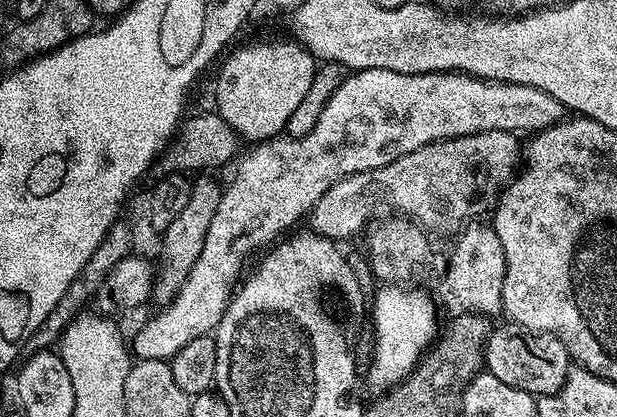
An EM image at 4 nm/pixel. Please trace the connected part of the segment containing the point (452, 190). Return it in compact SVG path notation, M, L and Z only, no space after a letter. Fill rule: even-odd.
M488 130L471 136L457 136L451 140L437 140L421 147L420 150L404 154L386 166L377 167L376 170L345 176L321 196L320 202L314 204L308 217L309 227L311 231L318 232L335 242L343 242L342 240L356 235L359 231L360 234L367 227L365 211L373 203L380 202L404 212L425 229L430 230L432 227L440 230L446 224L444 220L446 203L452 206L458 204L468 212L473 210L478 200L482 204L490 204L489 206L497 205L502 189L514 179L524 156L523 141L518 140L521 140L519 133L508 130Z

